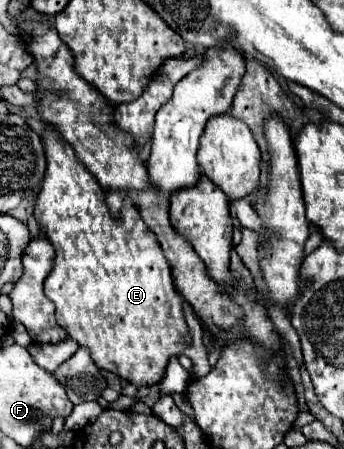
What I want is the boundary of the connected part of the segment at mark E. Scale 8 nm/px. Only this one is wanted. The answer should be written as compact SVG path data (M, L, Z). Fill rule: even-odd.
M46 124L44 132L42 132L42 144L44 144L44 152L46 152L46 172L44 172L44 180L40 186L40 192L36 196L36 206L34 206L34 218L38 220L44 236L48 236L50 244L54 246L56 258L54 258L54 268L48 274L46 282L44 282L44 294L48 296L48 300L54 302L56 306L56 320L58 324L68 332L70 338L74 338L80 346L88 346L92 360L96 362L98 368L108 370L118 374L120 378L136 384L136 386L144 386L144 384L156 384L162 380L162 374L166 370L168 364L168 356L180 356L184 352L184 346L190 342L190 332L188 326L184 322L182 316L182 304L180 304L180 294L174 290L174 280L172 280L172 272L170 272L170 264L164 258L164 252L156 240L156 236L146 228L146 224L140 218L138 208L132 204L132 200L124 200L120 216L114 218L110 216L108 204L104 200L104 190L100 188L100 184L96 184L96 178L88 172L88 168L84 168L84 164L80 164L76 160L76 154L72 152L72 148L68 144L64 144L64 140L60 140L60 134L52 128L52 124Z

